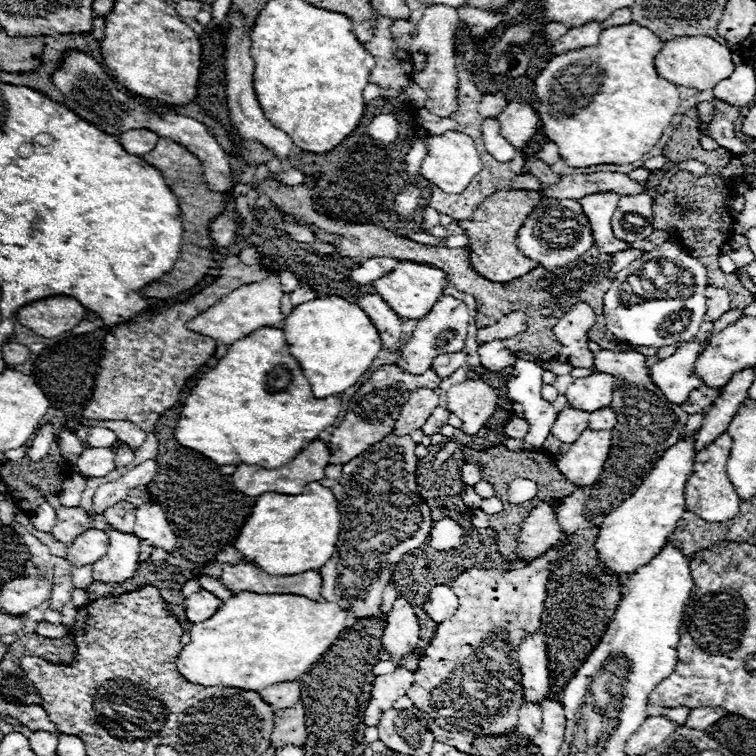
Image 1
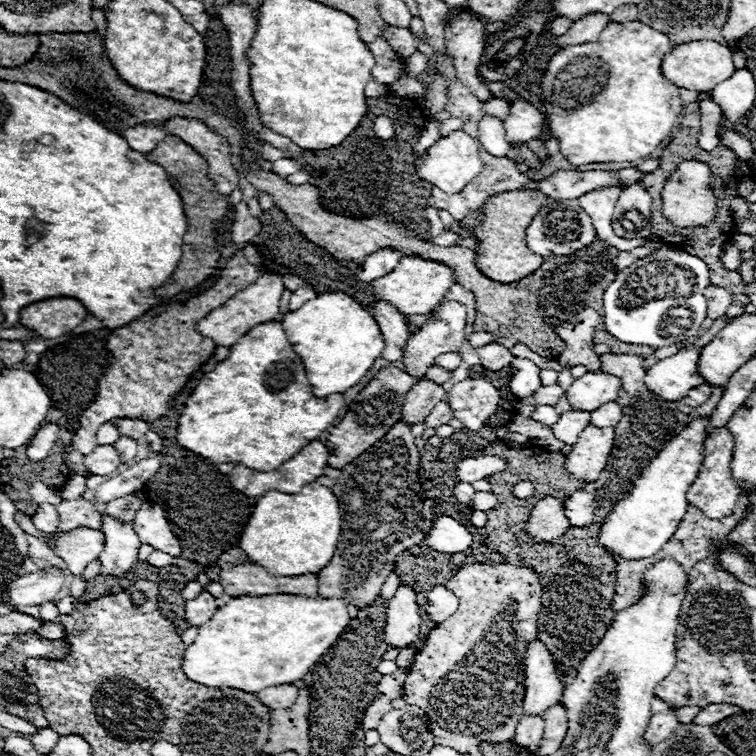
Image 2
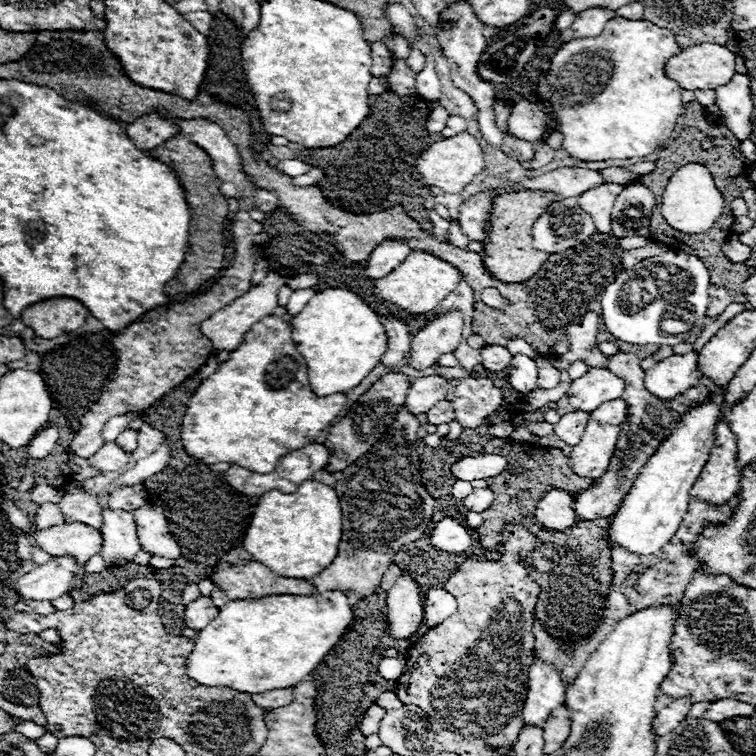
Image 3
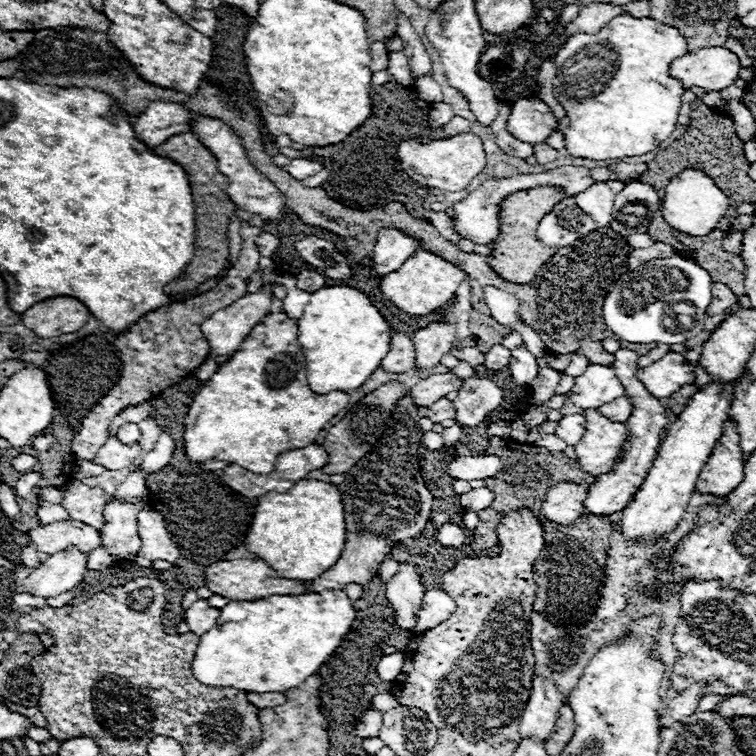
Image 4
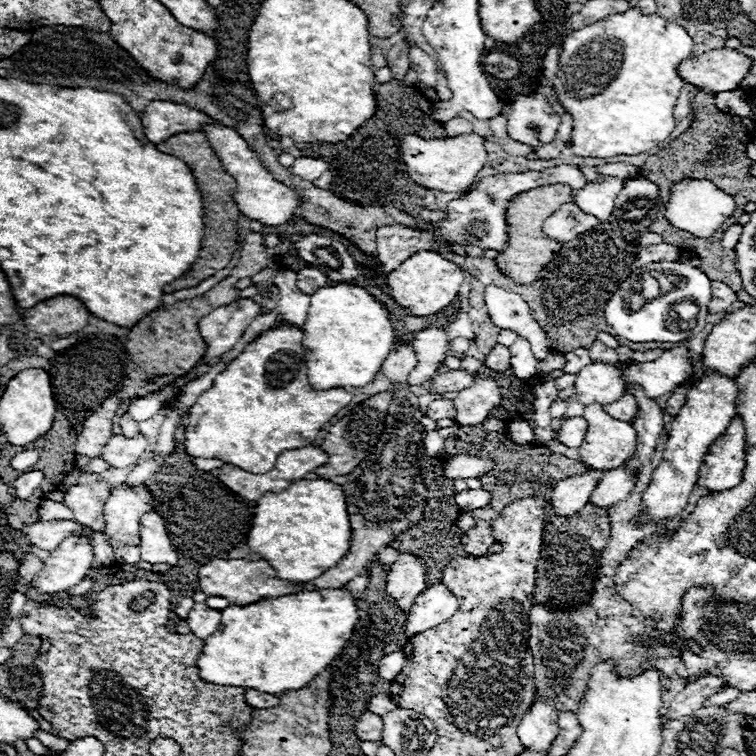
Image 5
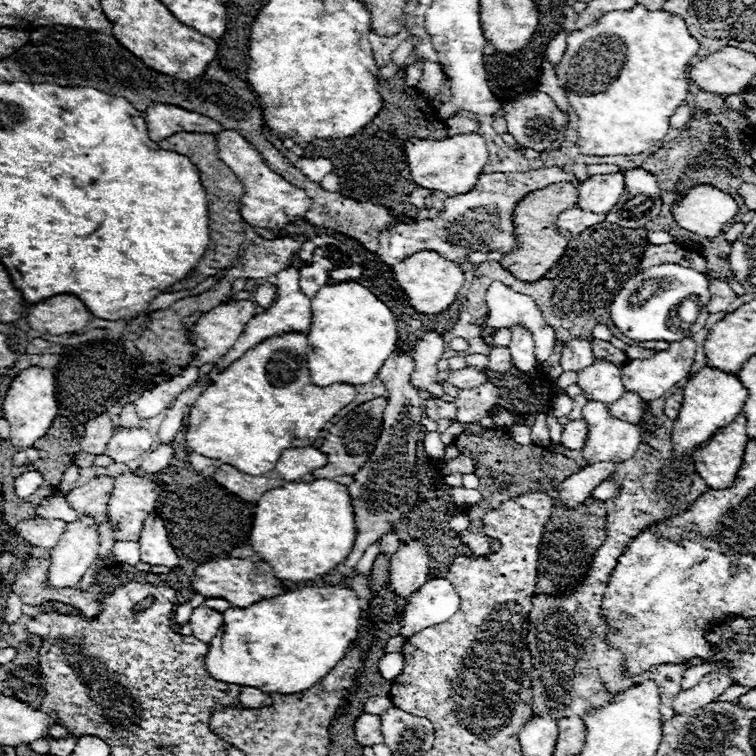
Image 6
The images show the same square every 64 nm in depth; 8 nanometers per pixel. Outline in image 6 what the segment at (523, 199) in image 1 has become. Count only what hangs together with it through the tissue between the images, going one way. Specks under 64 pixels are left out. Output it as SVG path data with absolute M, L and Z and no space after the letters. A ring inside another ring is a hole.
M570 182L550 184L550 188L542 188L542 192L532 192L530 196L526 196L526 200L522 200L518 208L514 208L514 234L518 236L518 252L504 254L500 264L518 280L534 282L542 278L562 256L570 242L570 236L562 236L554 230L554 220L562 210L576 206L576 202L578 188Z

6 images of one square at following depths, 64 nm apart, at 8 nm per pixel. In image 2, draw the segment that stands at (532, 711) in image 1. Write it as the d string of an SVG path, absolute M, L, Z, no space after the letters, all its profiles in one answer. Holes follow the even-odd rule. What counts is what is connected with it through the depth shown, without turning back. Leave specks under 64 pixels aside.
M522 716L516 728L516 744L532 752L538 750L538 742L544 732L544 720L540 716Z

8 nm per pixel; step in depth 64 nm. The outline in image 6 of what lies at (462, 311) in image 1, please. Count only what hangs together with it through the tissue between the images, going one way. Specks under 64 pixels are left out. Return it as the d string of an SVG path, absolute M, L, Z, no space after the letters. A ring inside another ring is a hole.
M426 332L422 334L422 338L416 342L414 346L414 372L410 374L410 384L414 388L422 388L428 390L432 396L442 396L444 388L438 382L438 370L436 370L436 362L442 358L446 350L444 338L438 332Z

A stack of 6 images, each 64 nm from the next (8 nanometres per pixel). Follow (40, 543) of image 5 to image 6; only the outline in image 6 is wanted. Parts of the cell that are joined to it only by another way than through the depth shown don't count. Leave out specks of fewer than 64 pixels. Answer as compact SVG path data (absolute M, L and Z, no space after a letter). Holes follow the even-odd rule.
M36 518L36 520L22 520L16 526L16 532L30 542L32 546L42 546L42 548L54 548L60 540L60 536L66 530L66 522L64 520L44 520L44 518Z

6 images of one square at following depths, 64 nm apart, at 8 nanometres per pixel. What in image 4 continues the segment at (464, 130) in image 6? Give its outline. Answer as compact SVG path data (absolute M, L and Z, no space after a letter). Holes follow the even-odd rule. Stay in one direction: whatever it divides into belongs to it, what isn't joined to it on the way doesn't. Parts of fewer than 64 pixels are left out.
M454 116L446 126L444 126L444 132L446 136L456 136L456 134L462 134L462 132L470 132L470 122L460 118L460 116Z

